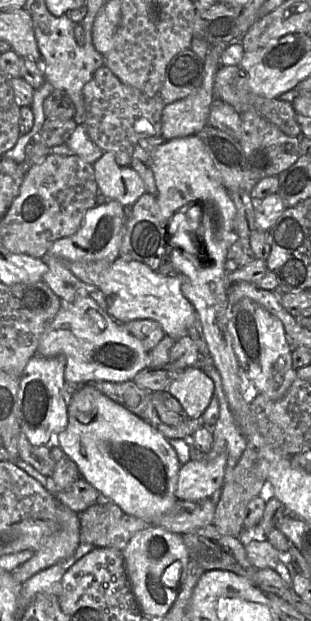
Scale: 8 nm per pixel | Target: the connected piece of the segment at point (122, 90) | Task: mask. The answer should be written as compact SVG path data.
M101 66L83 87L86 118L83 125L89 138L104 152L112 152L120 166L130 166L136 144L145 138L161 136L162 112L166 104L159 94L148 96L141 91L123 83L108 67Z

